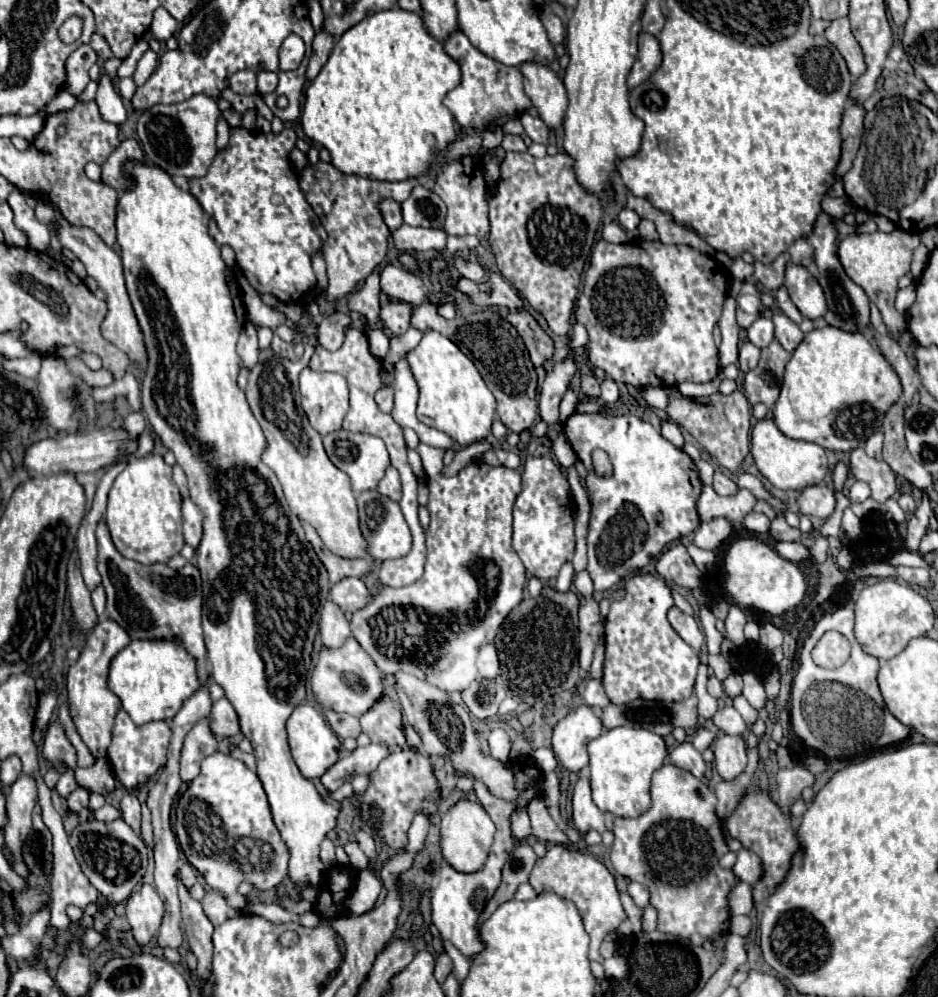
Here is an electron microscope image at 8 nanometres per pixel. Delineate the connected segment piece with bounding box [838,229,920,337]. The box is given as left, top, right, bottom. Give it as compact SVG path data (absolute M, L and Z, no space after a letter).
M894 229L892 233L868 233L868 235L848 235L838 245L838 257L846 271L846 275L860 285L870 301L880 309L882 319L892 333L892 337L898 337L898 333L906 327L906 317L900 315L894 307L894 299L898 293L898 279L910 271L912 251L920 245L920 235L910 231Z

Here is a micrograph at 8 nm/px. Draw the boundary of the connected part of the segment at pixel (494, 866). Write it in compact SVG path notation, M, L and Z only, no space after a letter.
M474 779L474 793L476 793L478 801L482 805L486 805L488 811L494 813L492 819L494 819L494 825L496 825L496 835L494 835L494 843L492 843L488 861L486 861L486 865L480 871L470 873L470 875L458 873L450 865L442 863L442 869L438 873L438 885L432 889L432 923L438 927L442 939L450 941L468 961L472 961L484 949L484 943L482 943L480 933L478 933L478 917L484 911L486 903L492 899L494 891L498 889L502 865L504 865L504 861L508 857L508 851L514 847L514 839L512 839L512 831L510 831L510 815L516 809L514 803L496 799L476 779Z

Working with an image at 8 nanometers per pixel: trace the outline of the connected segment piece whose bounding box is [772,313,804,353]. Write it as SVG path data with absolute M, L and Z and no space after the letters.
M774 315L772 317L772 321L774 321L774 325L776 325L776 339L780 341L780 345L786 349L786 351L794 351L798 345L800 345L800 341L804 339L804 333L800 331L800 327L796 325L796 323L792 323L786 315Z

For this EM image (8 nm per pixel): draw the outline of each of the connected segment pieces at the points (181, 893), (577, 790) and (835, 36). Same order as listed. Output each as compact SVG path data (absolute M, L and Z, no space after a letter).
M178 875L178 897L182 901L182 921L188 935L188 943L192 953L198 957L198 977L208 981L210 965L212 965L212 923L208 921L202 903L192 899L188 889L182 885Z
M580 777L574 785L572 821L580 833L588 833L592 829L596 829L600 833L604 831L604 813L594 805L594 801L590 797L588 777Z
M842 17L842 19L836 19L832 21L832 25L826 29L824 37L838 47L838 51L842 53L842 57L846 59L846 65L850 69L850 75L852 77L860 77L864 75L866 71L866 61L864 61L864 53L860 49L860 45L856 43L852 31L850 31L850 23L848 23L848 17Z

